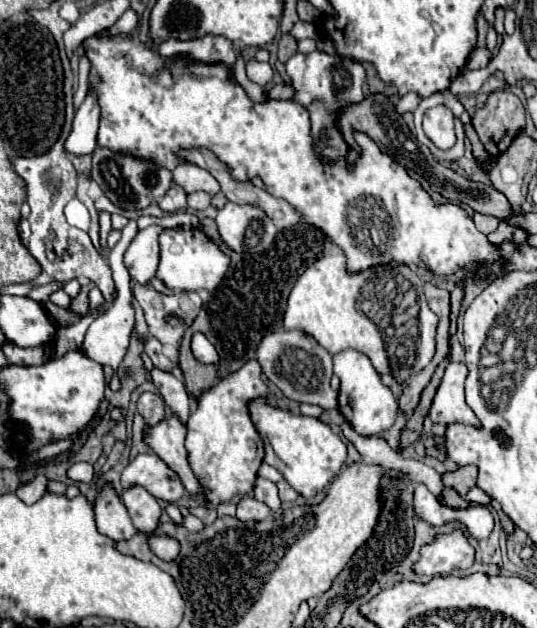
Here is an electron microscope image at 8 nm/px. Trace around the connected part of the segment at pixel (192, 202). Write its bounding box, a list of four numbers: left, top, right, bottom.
[187,193,211,209]

